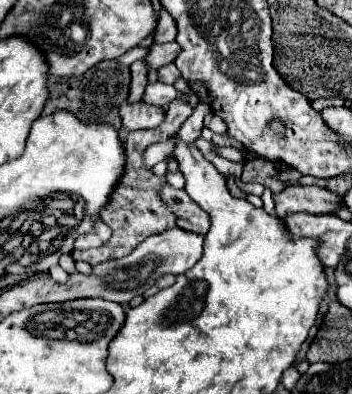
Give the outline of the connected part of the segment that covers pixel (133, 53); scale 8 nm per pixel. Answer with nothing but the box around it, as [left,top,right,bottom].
[117,47,147,65]

